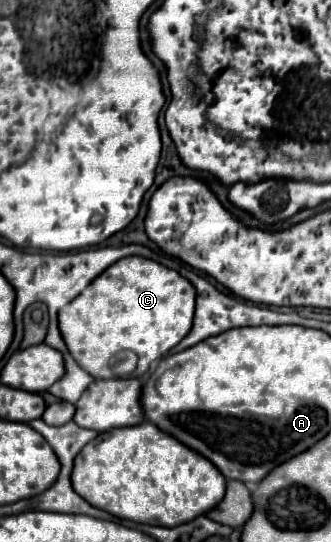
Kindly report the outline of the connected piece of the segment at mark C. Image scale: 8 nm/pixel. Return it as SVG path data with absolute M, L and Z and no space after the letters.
M125 257L99 275L91 287L85 287L79 299L73 299L59 311L59 329L79 367L95 379L113 377L109 359L123 349L137 353L141 361L137 363L135 375L141 375L191 331L193 311L195 287L185 277L157 261Z

